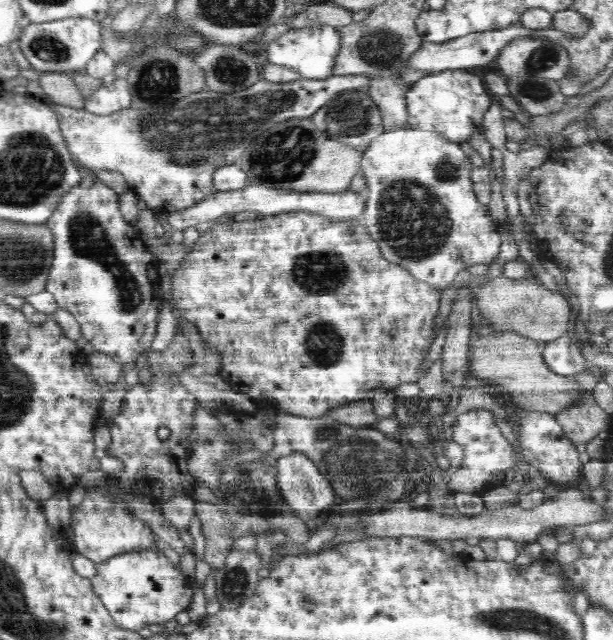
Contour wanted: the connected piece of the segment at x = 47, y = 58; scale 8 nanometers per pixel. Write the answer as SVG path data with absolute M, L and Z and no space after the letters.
M66 17L44 23L28 24L19 35L18 47L32 69L44 72L76 72L85 69L102 48L102 27L85 17Z

